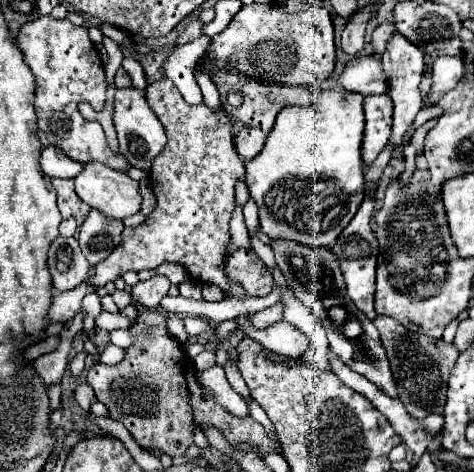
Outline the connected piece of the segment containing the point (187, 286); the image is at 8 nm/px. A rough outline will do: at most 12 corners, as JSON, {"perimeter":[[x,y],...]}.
{"perimeter":[[191,277],[179,283],[183,297],[201,299],[201,285]]}

